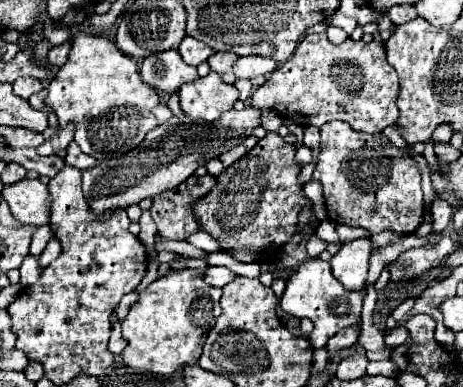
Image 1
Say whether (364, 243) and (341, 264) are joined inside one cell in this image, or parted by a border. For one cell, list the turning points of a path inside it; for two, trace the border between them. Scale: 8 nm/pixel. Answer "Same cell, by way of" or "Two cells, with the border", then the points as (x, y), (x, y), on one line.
Same cell, by way of (357, 260)

